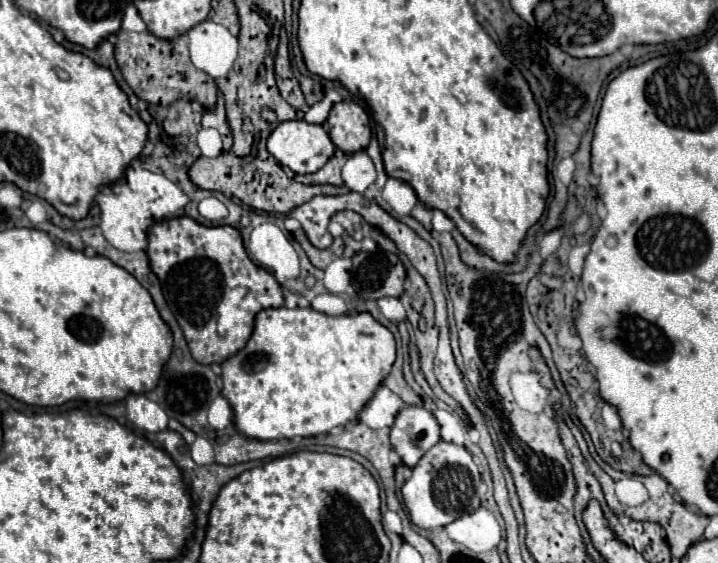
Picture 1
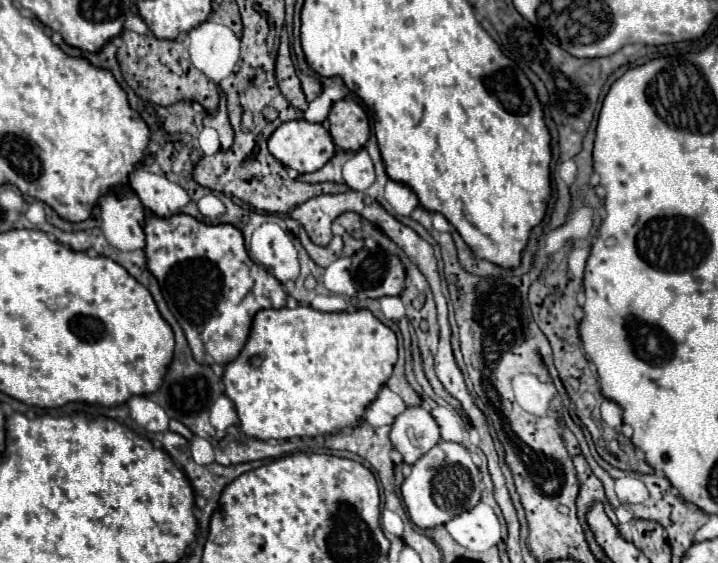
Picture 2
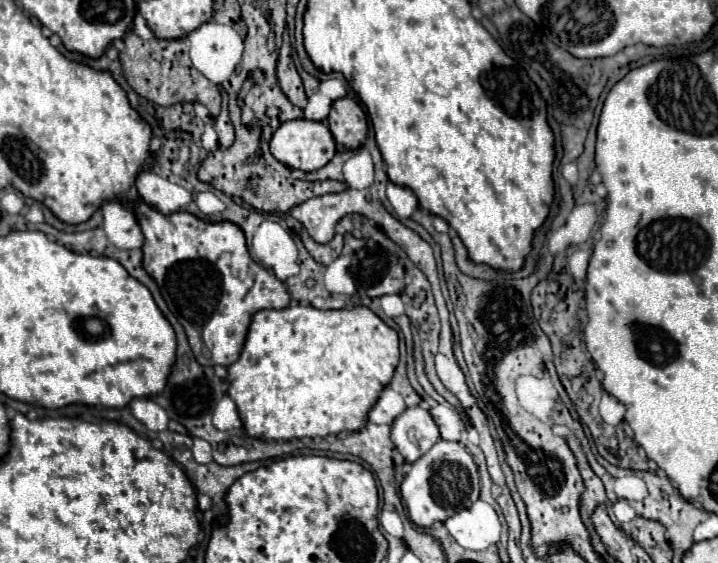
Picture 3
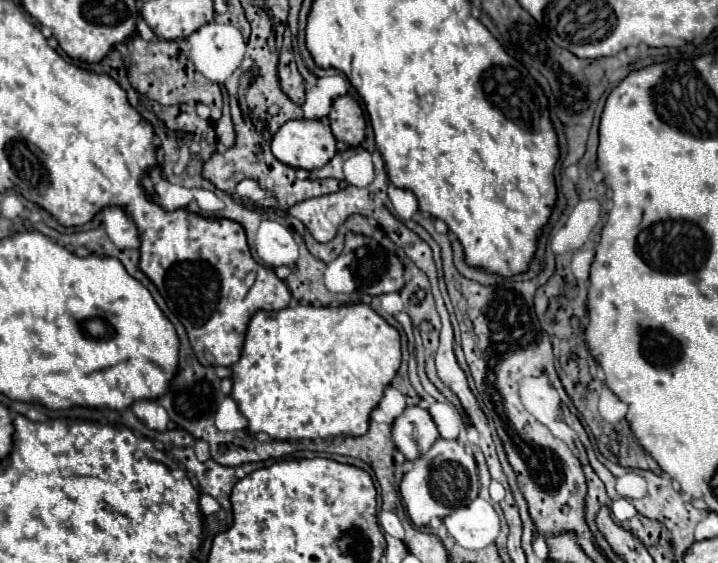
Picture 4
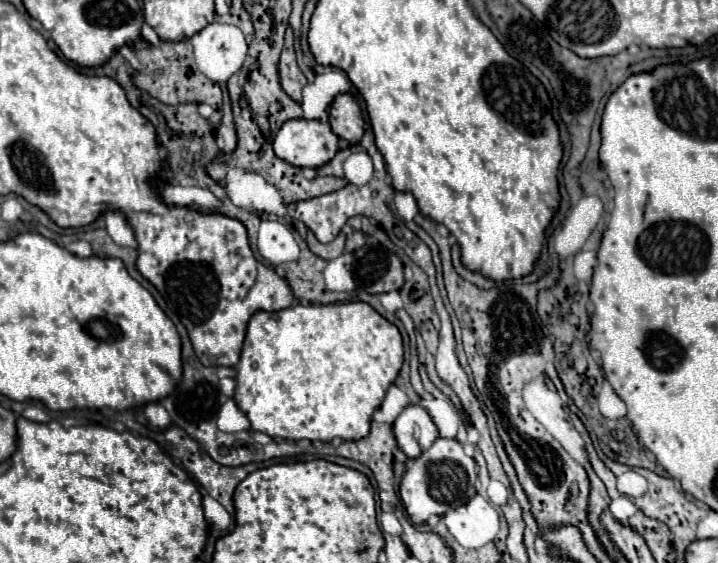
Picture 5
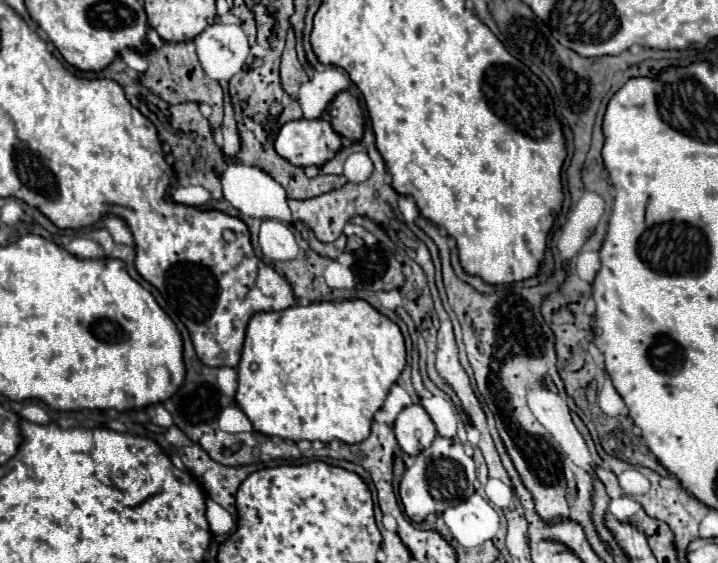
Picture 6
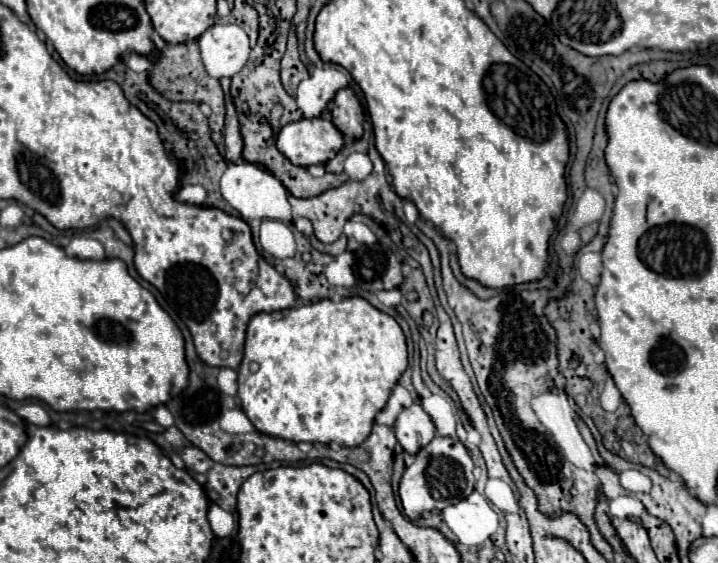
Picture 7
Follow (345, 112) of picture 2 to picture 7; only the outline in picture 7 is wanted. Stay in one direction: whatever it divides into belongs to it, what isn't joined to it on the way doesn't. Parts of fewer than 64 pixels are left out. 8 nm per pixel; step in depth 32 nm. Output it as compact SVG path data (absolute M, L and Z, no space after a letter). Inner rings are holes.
M350 88L338 90L332 106L332 122L344 136L362 136L362 122L364 122L364 110L360 106L360 100Z

